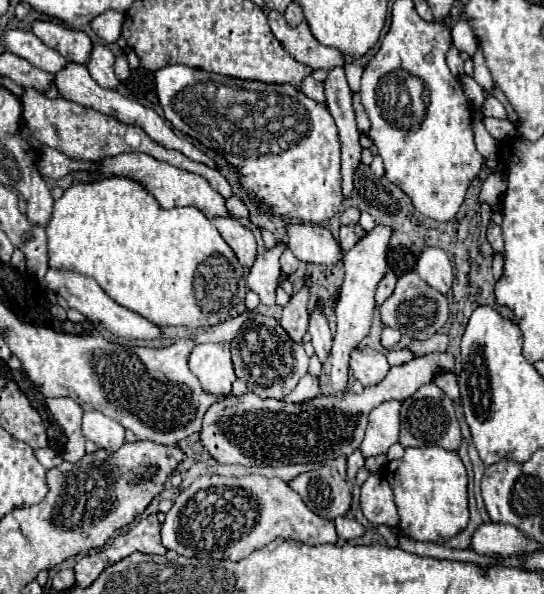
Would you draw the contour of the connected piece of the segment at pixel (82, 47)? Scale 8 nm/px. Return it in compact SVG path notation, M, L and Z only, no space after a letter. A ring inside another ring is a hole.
M34 22L32 32L50 48L60 52L68 62L86 64L92 52L92 40L86 32L64 28L58 22Z

